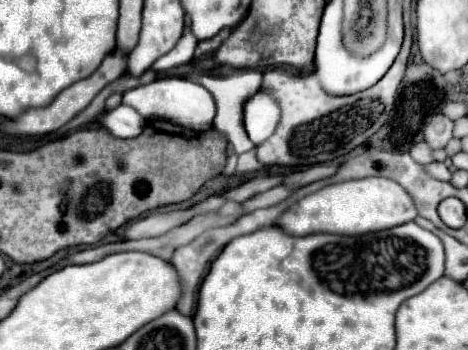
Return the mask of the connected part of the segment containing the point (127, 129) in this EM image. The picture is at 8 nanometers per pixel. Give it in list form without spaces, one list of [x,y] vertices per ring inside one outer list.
[[[121,103],[117,108],[107,111],[100,124],[116,138],[136,138],[146,126],[146,120],[136,110]]]

